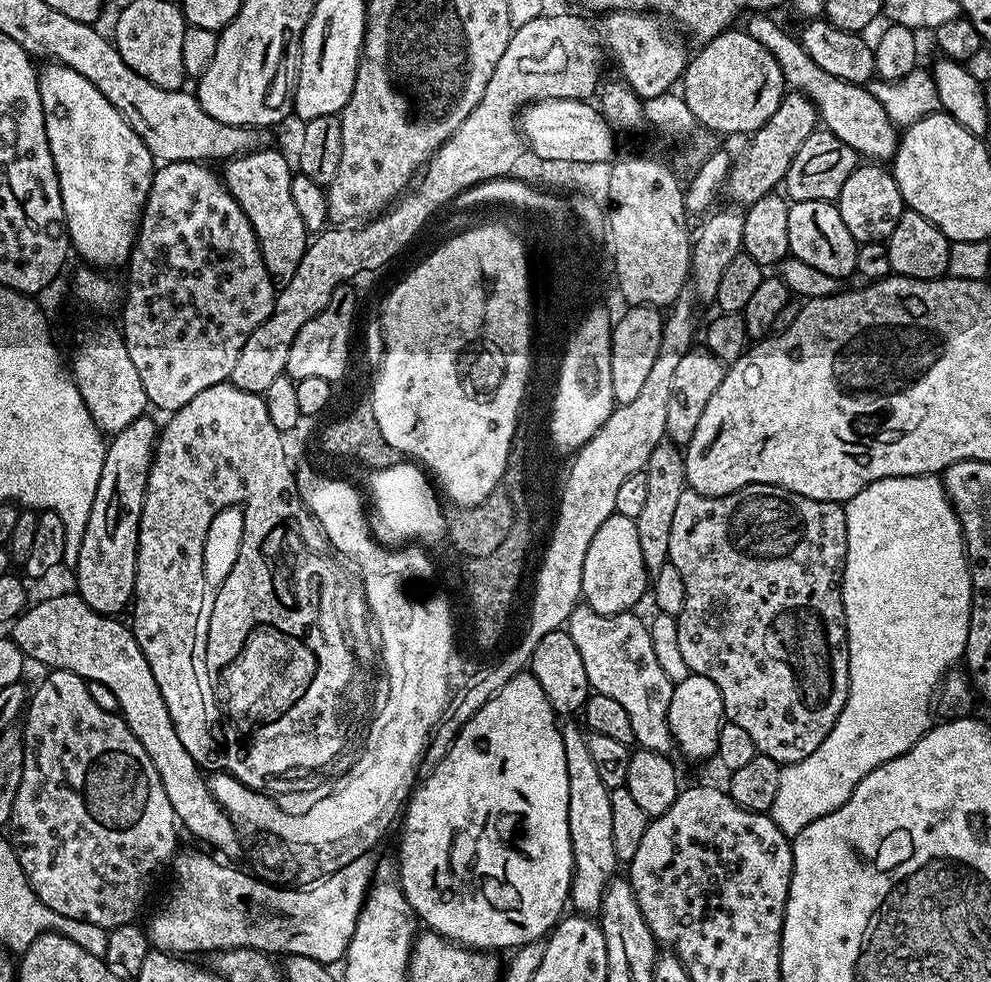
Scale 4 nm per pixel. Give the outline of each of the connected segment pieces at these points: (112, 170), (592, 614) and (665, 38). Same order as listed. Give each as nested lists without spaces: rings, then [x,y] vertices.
[[[48,62],[43,66],[37,75],[39,96],[42,98],[43,120],[47,140],[50,142],[51,157],[54,158],[55,172],[58,174],[69,243],[73,251],[77,251],[91,267],[100,270],[123,267],[135,247],[140,216],[152,185],[156,162],[146,144],[130,128],[118,110],[82,74],[70,70],[65,64]]]
[[[578,606],[570,614],[566,631],[574,638],[578,654],[586,665],[586,678],[592,692],[606,694],[606,698],[615,698],[630,714],[634,725],[634,738],[640,748],[649,748],[651,752],[671,753],[674,748],[672,731],[668,725],[668,711],[674,682],[658,666],[654,655],[654,642],[650,638],[650,627],[636,617],[635,611],[610,614],[598,614],[598,610],[587,606]]]
[[[610,12],[605,15],[606,44],[618,60],[621,79],[642,100],[671,91],[683,77],[690,59],[685,44],[678,38],[677,29],[657,13]]]

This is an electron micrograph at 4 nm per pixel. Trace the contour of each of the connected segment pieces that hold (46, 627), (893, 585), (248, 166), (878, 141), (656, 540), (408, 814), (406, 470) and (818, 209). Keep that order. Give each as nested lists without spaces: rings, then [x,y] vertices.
[[[72,590],[62,593],[61,596],[48,596],[45,600],[40,600],[36,605],[35,604],[36,601],[31,606],[25,608],[10,625],[10,631],[12,631],[10,632],[10,638],[18,646],[18,650],[22,650],[29,661],[37,660],[38,663],[45,664],[45,669],[73,672],[74,674],[81,676],[84,680],[102,682],[102,686],[114,690],[114,698],[118,698],[118,706],[120,707],[119,715],[123,716],[124,721],[130,726],[134,738],[138,738],[138,742],[142,742],[142,750],[146,750],[146,754],[150,754],[150,762],[154,762],[154,770],[158,770],[158,778],[162,778],[162,790],[166,790],[166,798],[170,798],[170,806],[174,806],[174,814],[176,815],[177,821],[182,825],[183,831],[185,828],[186,831],[197,836],[197,838],[204,843],[213,844],[213,846],[217,848],[215,851],[219,853],[221,857],[232,858],[228,856],[236,856],[238,854],[240,856],[242,852],[240,835],[236,832],[234,825],[232,825],[228,812],[214,798],[214,794],[210,790],[205,773],[202,771],[200,765],[194,762],[194,758],[190,758],[190,754],[186,754],[186,746],[182,746],[182,741],[178,739],[178,734],[174,730],[174,722],[170,722],[170,710],[166,710],[166,702],[162,702],[162,693],[158,691],[158,682],[154,682],[154,674],[151,672],[149,664],[146,663],[146,654],[142,654],[142,646],[138,646],[136,635],[132,632],[131,627],[129,627],[125,621],[123,624],[123,622],[120,621],[120,618],[117,618],[116,616],[104,616],[100,612],[90,610],[90,606],[86,606],[84,599]]]
[[[939,475],[930,476],[891,476],[882,478],[870,486],[866,486],[854,498],[847,501],[844,513],[846,514],[846,530],[848,531],[848,549],[846,550],[846,562],[844,563],[844,626],[848,630],[848,697],[846,706],[842,706],[842,714],[834,722],[830,734],[822,738],[822,746],[814,750],[806,758],[802,758],[793,764],[785,764],[781,767],[778,778],[778,795],[774,798],[774,806],[771,810],[772,821],[789,838],[796,836],[810,822],[838,810],[854,794],[858,782],[870,774],[870,770],[878,770],[886,762],[898,758],[898,754],[906,754],[918,738],[926,735],[930,727],[928,720],[928,708],[933,707],[934,697],[945,676],[948,675],[955,660],[959,661],[964,655],[968,627],[970,626],[970,610],[972,609],[972,575],[968,569],[968,554],[964,546],[964,535],[960,529],[960,523],[956,512],[952,509],[952,503],[948,495],[944,493],[944,485]]]
[[[261,146],[255,152],[247,152],[244,156],[237,156],[223,165],[222,179],[228,185],[230,194],[242,206],[246,218],[250,218],[250,226],[258,238],[260,253],[264,264],[268,267],[273,281],[286,282],[298,270],[298,262],[302,262],[302,254],[310,243],[310,233],[306,226],[302,226],[302,218],[298,209],[294,207],[294,197],[290,194],[290,182],[294,175],[294,168],[288,165],[288,160],[280,152],[275,152],[272,146]]]
[[[749,13],[745,17],[747,20],[744,30],[774,54],[775,61],[782,70],[785,85],[810,97],[817,108],[823,127],[834,133],[836,138],[841,138],[846,146],[857,152],[857,155],[878,162],[893,159],[899,144],[900,132],[898,126],[886,114],[882,104],[874,98],[871,89],[865,85],[843,81],[822,70],[810,58],[799,39],[782,30],[770,17],[767,13]]]
[[[671,442],[660,444],[654,450],[654,454],[650,454],[643,472],[646,474],[647,497],[642,514],[638,514],[635,521],[644,565],[649,574],[654,574],[658,570],[662,570],[662,566],[669,563],[670,530],[674,513],[680,495],[686,491],[688,479],[686,478],[686,462],[683,451]]]
[[[528,670],[519,672],[510,678],[510,682],[506,682],[506,686],[502,686],[502,690],[498,690],[498,694],[494,694],[494,698],[490,698],[490,702],[486,702],[486,706],[482,706],[482,710],[478,710],[478,714],[474,714],[474,718],[465,722],[446,758],[438,762],[438,770],[434,770],[430,778],[420,780],[416,790],[414,788],[409,795],[402,812],[404,829],[400,832],[400,886],[419,919],[439,936],[463,944],[465,948],[517,950],[526,943],[545,939],[565,915],[564,907],[569,907],[572,890],[572,843],[568,825],[570,782],[566,770],[566,750],[562,746],[561,729],[558,724],[556,728],[556,720],[558,713],[550,706],[542,686],[538,684],[538,678],[534,678]]]
[[[405,460],[401,464],[369,471],[367,475],[370,523],[373,536],[380,544],[397,547],[419,542],[423,547],[433,550],[447,541],[448,523],[438,500],[439,493],[429,475],[419,465]]]
[[[797,200],[790,207],[789,253],[809,266],[837,278],[852,276],[856,270],[856,240],[846,230],[839,207],[830,200]]]

